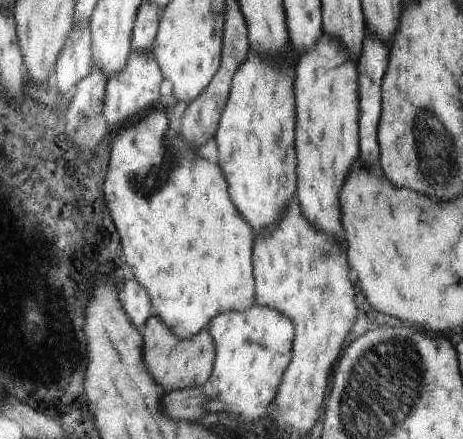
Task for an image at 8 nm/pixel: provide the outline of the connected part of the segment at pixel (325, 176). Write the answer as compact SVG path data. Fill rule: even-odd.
M320 37L314 48L297 57L294 75L296 99L296 153L298 153L298 193L296 199L304 201L304 213L312 217L312 225L320 225L324 233L338 237L342 233L340 189L348 173L358 164L360 105L358 99L357 58L352 57L336 37Z

